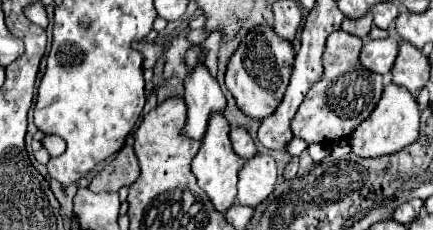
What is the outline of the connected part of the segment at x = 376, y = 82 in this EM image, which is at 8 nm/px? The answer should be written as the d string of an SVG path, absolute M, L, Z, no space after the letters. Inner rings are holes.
M337 30L329 36L323 54L325 76L309 90L309 96L303 100L291 124L293 134L297 138L317 144L327 144L327 142L333 144L345 140L375 110L383 94L383 76L361 66L359 62L361 46L363 46L361 38L347 34L343 30Z

